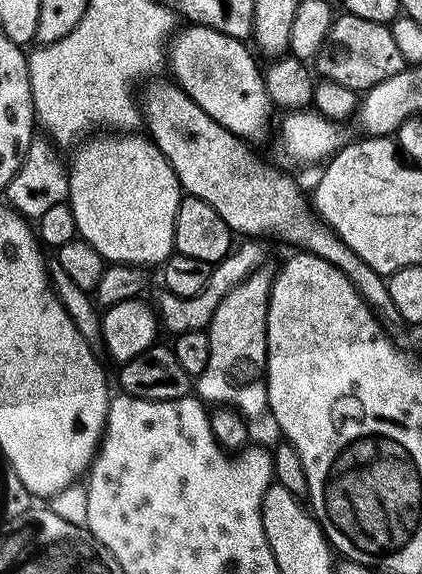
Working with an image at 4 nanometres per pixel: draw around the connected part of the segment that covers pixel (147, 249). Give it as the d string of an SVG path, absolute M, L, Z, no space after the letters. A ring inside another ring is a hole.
M96 134L85 139L75 149L77 152L72 156L72 164L70 160L66 203L74 214L79 239L94 246L105 262L160 266L173 255L176 247L174 222L182 199L182 189L162 150L158 150L158 146L147 135L136 135L140 134Z

